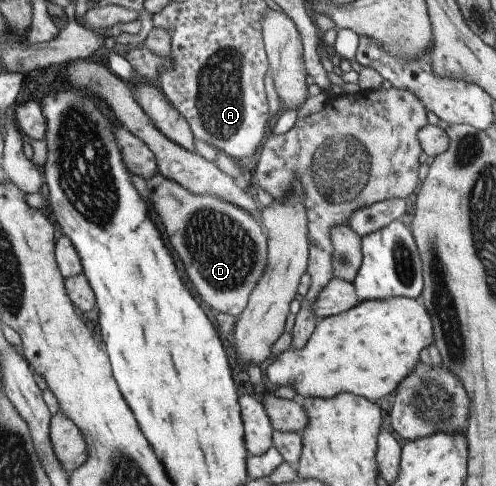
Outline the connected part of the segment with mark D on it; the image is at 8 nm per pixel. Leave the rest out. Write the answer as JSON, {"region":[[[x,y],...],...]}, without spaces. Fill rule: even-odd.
{"region":[[[160,172],[147,180],[146,185],[160,215],[164,241],[168,241],[172,257],[180,261],[180,269],[184,269],[192,293],[202,297],[212,309],[238,318],[266,269],[267,237],[261,219],[216,195],[194,195]]]}

